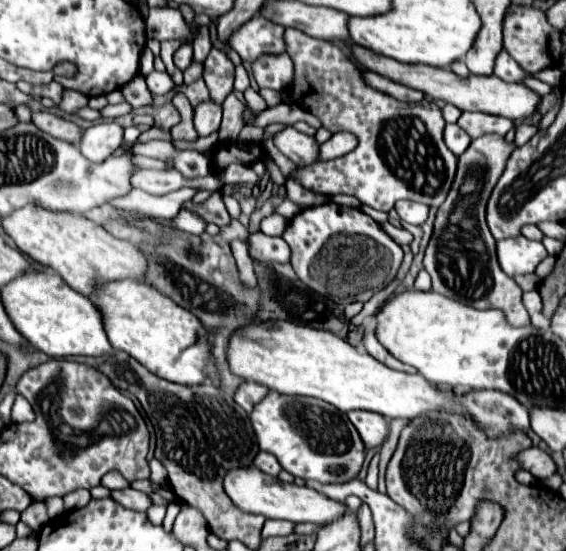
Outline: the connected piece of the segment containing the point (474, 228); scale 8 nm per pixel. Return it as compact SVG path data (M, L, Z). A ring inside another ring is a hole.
M487 133L473 139L467 151L457 157L457 175L445 203L437 211L433 237L425 249L423 265L433 279L435 293L475 309L499 309L505 313L511 327L527 327L531 325L531 319L521 303L521 289L501 271L495 255L495 239L485 223L487 199L513 151L515 143L507 143L503 135Z

